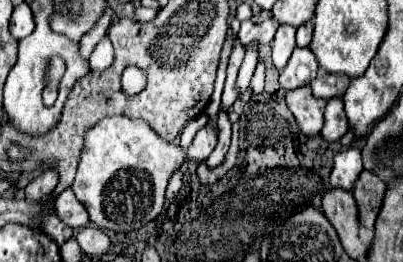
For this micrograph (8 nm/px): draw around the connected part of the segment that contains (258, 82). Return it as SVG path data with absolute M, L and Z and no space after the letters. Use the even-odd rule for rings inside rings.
M259 62L255 68L255 74L253 74L253 80L251 80L251 96L261 94L263 86L265 86L265 64Z

